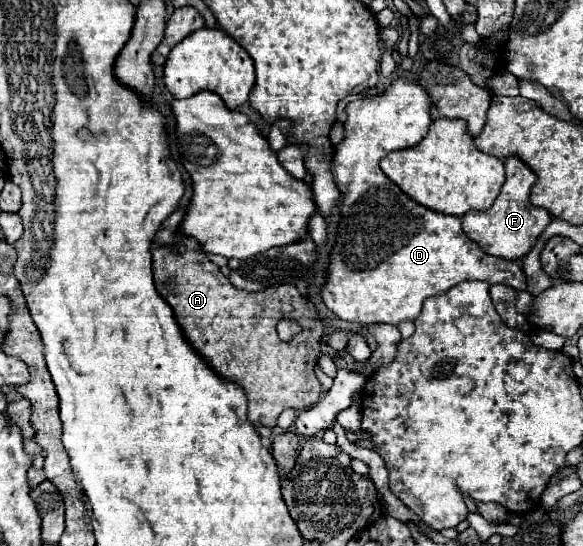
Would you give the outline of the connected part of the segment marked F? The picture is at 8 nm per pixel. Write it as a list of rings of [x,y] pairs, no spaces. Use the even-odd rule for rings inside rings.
[[[516,156],[506,158],[504,166],[506,166],[506,180],[502,184],[502,190],[494,206],[488,212],[472,212],[472,214],[466,212],[466,216],[462,218],[462,230],[478,246],[486,248],[490,256],[498,256],[504,260],[520,260],[532,250],[532,246],[536,244],[536,238],[550,224],[552,218],[544,208],[536,208],[528,202],[530,188],[536,182],[536,174]]]

